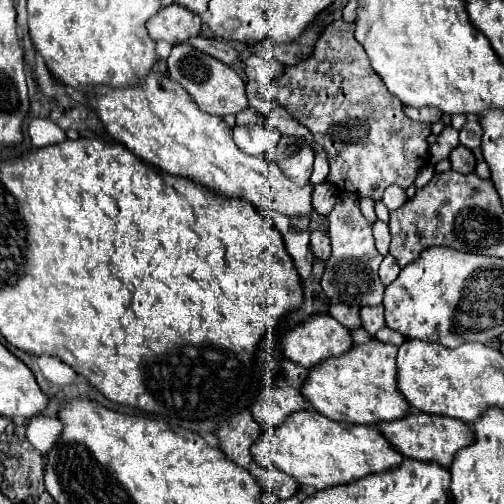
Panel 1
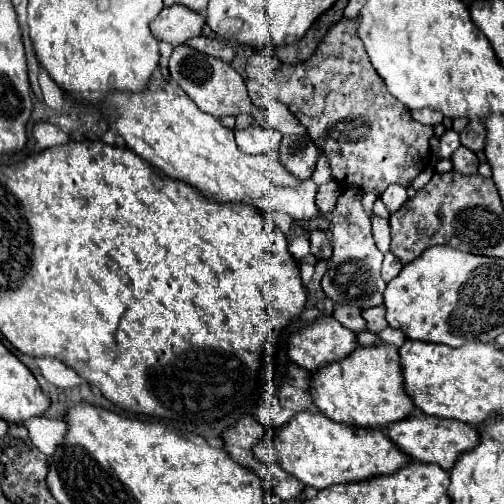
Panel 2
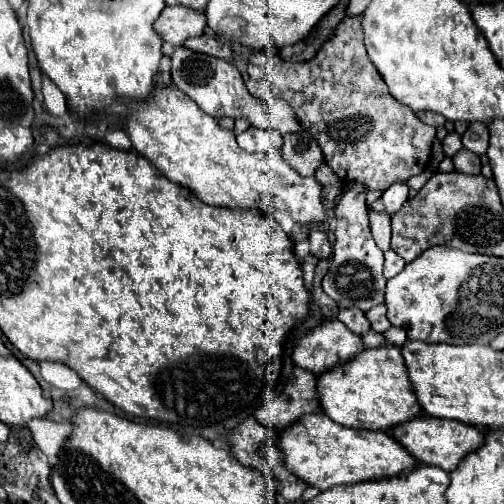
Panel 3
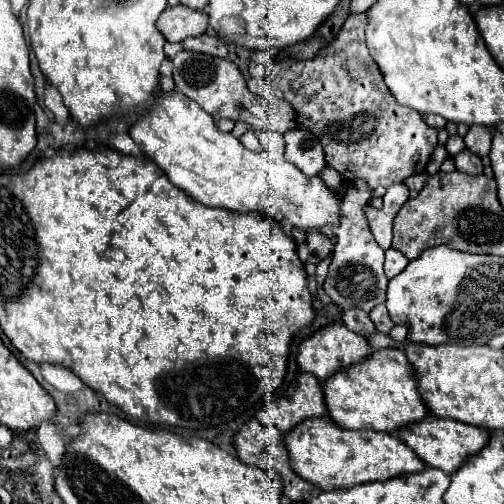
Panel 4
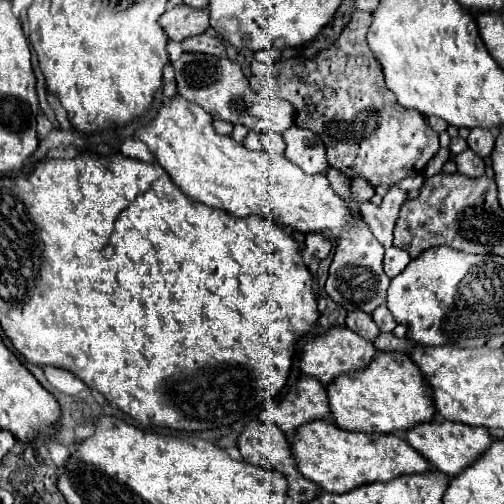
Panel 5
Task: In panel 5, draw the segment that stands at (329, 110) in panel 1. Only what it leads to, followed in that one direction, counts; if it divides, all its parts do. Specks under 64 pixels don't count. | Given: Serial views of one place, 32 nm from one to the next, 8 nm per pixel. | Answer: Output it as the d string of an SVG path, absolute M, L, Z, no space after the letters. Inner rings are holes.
M360 10L354 12L350 16L350 22L338 36L338 40L328 48L324 56L318 54L312 60L280 60L278 72L274 72L274 82L278 96L294 106L296 126L316 132L324 142L328 164L340 170L344 176L348 178L360 176L376 188L380 184L392 186L406 176L422 174L430 158L438 152L440 144L438 144L438 132L432 132L432 128L428 128L424 116L416 110L402 108L392 96L392 92L388 92L380 64L368 50L366 32L370 20L372 20L370 12L360 12Z

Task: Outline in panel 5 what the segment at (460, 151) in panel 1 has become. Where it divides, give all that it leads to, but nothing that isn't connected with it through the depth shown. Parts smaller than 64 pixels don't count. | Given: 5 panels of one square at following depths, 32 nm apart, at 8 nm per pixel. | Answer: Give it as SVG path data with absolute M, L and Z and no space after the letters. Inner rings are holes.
M464 150L462 154L456 154L454 162L456 162L460 174L466 174L470 178L484 174L484 162L482 162L482 158L476 156L472 150Z

